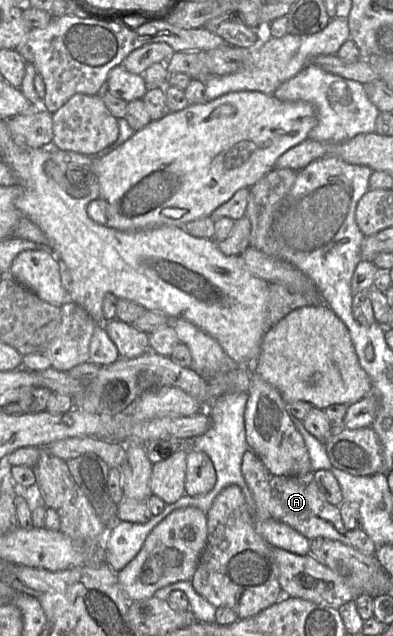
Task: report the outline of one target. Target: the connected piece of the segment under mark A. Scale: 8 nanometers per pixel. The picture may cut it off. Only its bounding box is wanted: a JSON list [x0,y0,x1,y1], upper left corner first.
[241,449,377,555]

